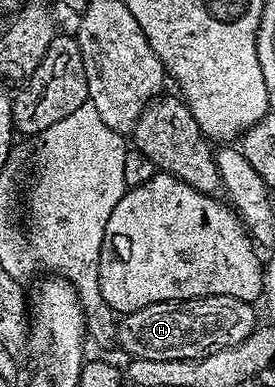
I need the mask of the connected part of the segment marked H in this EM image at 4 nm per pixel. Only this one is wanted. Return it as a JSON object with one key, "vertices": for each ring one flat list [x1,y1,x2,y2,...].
{"vertices":[[201,296,195,300,169,300,156,302,143,308,136,308,125,313,126,317,118,320,117,347,127,352,127,357,143,360,203,360,220,350,242,344,254,333,255,305,239,296]]}

